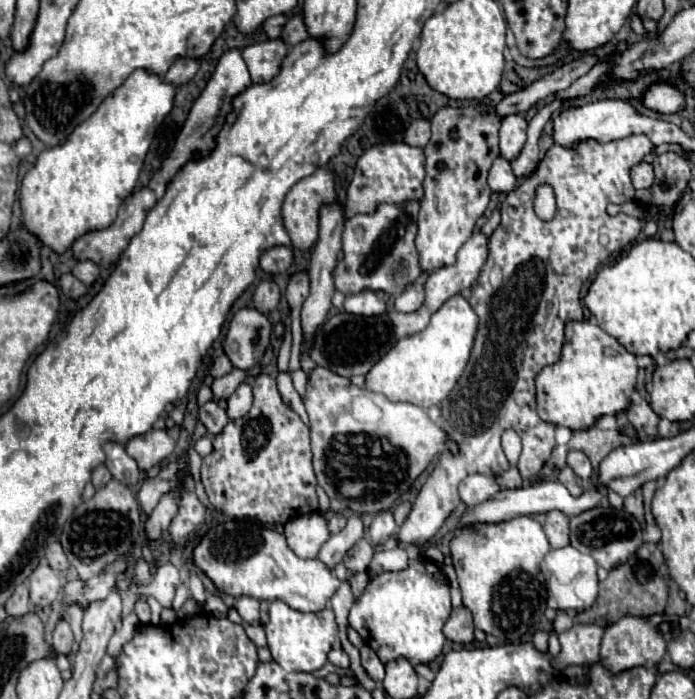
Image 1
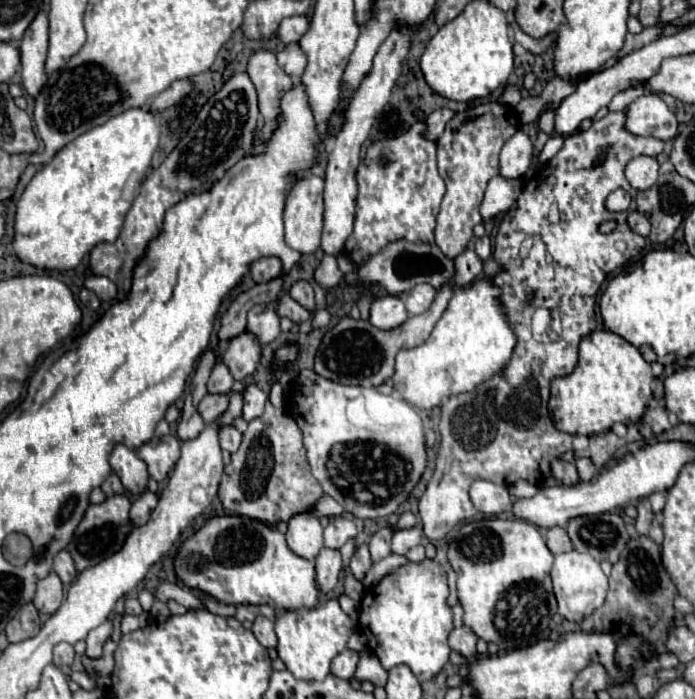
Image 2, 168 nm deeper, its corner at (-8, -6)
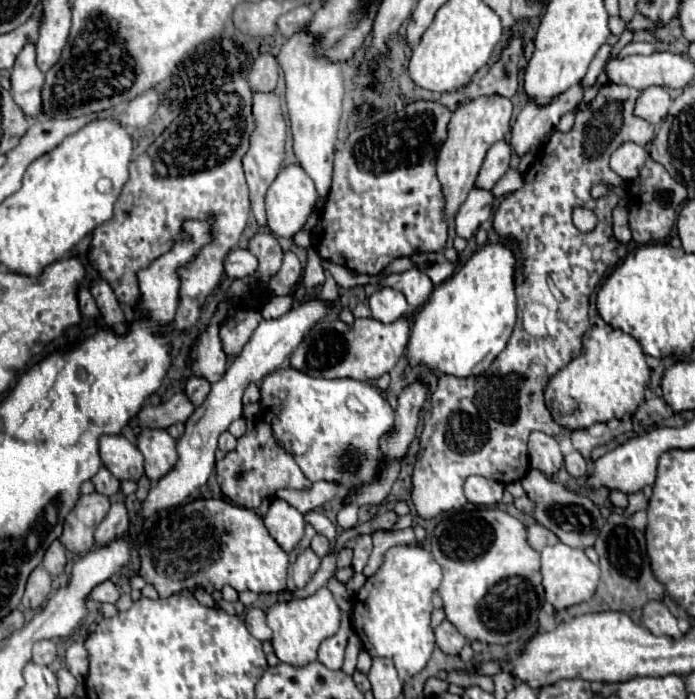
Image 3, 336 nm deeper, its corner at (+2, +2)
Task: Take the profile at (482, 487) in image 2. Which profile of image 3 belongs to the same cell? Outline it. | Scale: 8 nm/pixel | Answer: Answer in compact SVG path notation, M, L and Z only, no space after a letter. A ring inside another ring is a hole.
M469 476L465 480L465 498L471 504L481 504L481 506L493 506L499 504L503 496L503 484L483 478L483 476Z

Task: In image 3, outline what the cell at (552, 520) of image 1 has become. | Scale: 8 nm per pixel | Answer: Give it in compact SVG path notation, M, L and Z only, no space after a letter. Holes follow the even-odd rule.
M537 522L527 528L527 534L529 534L529 544L531 544L537 552L541 552L545 546L553 546L553 544L559 542L559 538L557 538L553 532L549 532L545 526L541 526L541 524L537 524Z

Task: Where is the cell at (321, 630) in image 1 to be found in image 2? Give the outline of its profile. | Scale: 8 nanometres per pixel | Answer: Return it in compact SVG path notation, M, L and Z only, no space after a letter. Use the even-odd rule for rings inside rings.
M329 598L325 604L317 608L301 608L287 610L277 616L275 632L279 638L277 652L285 662L287 670L293 672L299 680L323 680L329 674L329 662L335 654L345 650L349 636L355 632L355 622L345 614L337 602L337 598Z

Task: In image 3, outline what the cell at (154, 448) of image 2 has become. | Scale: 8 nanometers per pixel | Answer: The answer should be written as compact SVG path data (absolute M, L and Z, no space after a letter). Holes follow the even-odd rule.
M143 428L137 436L137 448L145 456L145 474L151 482L157 482L177 462L173 448L175 440L163 428Z

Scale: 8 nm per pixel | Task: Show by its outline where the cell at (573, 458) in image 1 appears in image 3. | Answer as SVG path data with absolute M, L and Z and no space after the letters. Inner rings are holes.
M577 450L565 456L565 468L571 476L585 476L587 474L587 462Z

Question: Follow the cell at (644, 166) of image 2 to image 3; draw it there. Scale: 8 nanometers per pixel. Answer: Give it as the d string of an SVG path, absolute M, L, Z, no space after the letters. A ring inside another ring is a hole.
M625 142L613 152L611 168L623 180L635 180L639 176L639 170L643 168L645 160L647 160L647 150L643 146L633 144L633 142Z

